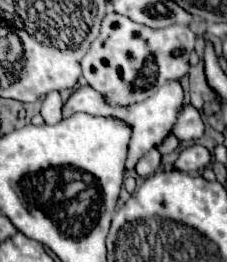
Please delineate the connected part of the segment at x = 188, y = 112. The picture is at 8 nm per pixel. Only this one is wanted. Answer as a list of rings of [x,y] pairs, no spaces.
[[[184,105],[184,109],[180,111],[178,121],[176,121],[172,133],[174,133],[180,141],[184,141],[184,143],[198,139],[198,137],[204,133],[204,123],[202,123],[200,111],[194,109],[194,105]]]

